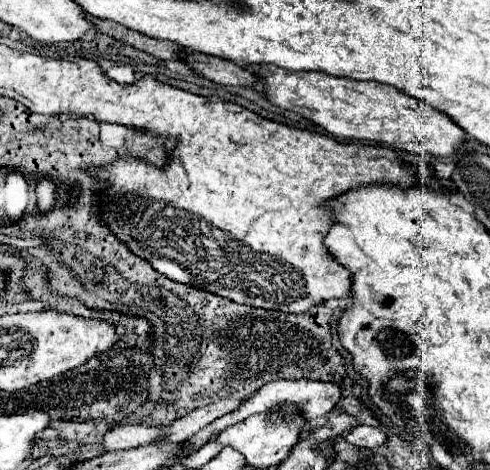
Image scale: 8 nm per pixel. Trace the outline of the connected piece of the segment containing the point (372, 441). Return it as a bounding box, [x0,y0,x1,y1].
[345,425,387,449]

